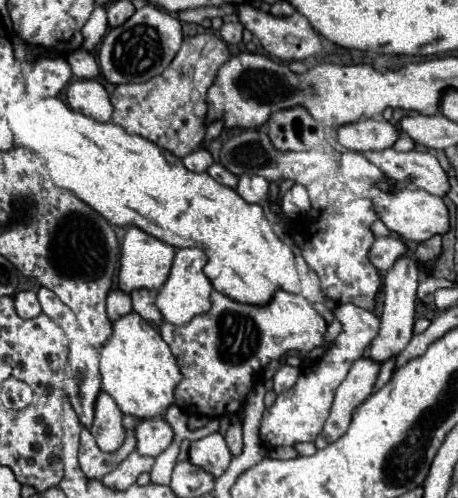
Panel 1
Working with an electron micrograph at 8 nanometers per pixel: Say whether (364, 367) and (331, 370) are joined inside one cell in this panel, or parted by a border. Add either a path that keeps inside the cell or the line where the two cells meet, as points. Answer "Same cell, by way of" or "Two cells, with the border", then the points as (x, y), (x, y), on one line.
Two cells, with the border (314, 442), (328, 420), (336, 389), (348, 376), (354, 361), (366, 354)

